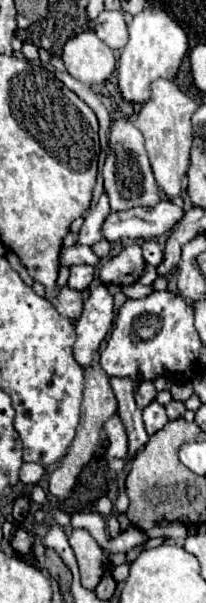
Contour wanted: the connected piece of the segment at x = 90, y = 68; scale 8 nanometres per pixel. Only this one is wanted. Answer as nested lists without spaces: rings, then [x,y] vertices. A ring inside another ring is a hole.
[[[90,30],[64,44],[62,60],[70,76],[90,86],[102,86],[116,68],[112,50]]]

